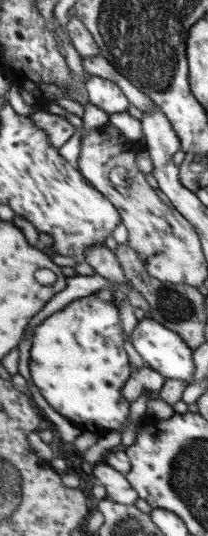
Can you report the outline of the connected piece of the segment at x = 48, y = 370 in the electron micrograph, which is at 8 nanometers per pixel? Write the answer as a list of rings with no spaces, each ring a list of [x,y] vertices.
[[[94,294],[68,303],[62,311],[50,315],[42,325],[36,327],[32,349],[30,349],[29,369],[32,381],[44,399],[64,417],[78,427],[92,429],[98,433],[122,430],[130,413],[130,402],[122,394],[124,383],[130,379],[130,359],[124,350],[124,329],[118,308],[111,301],[102,301]]]

